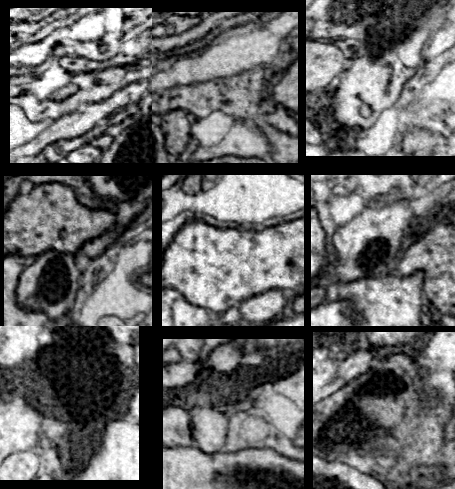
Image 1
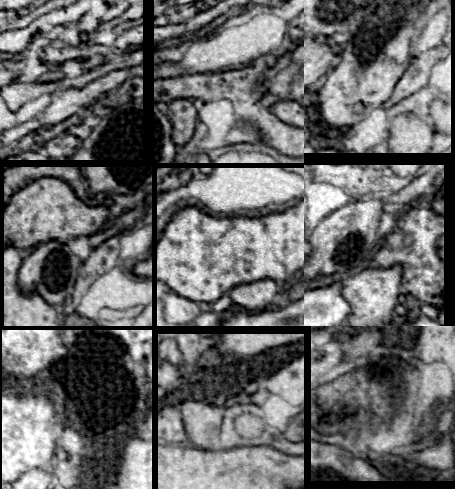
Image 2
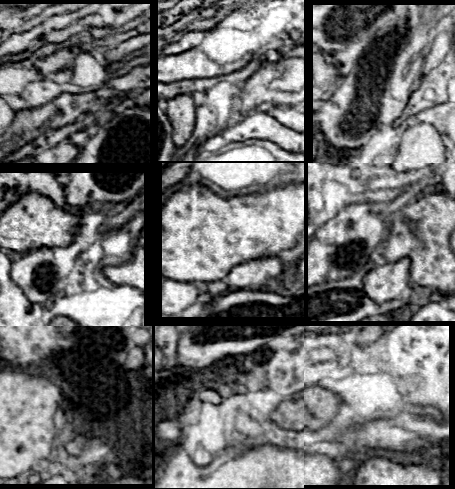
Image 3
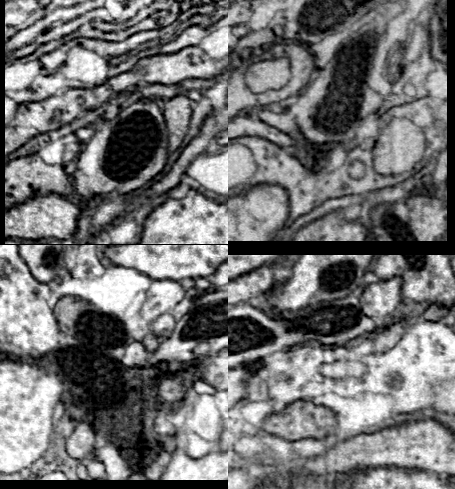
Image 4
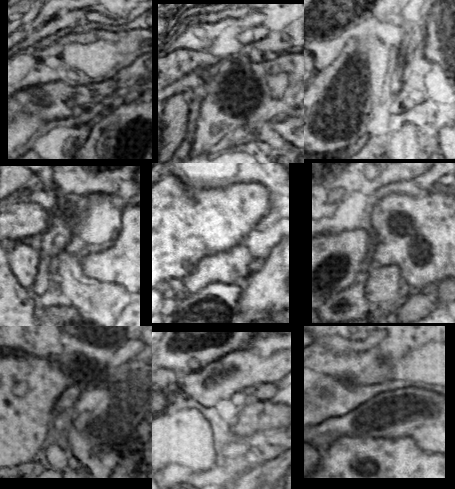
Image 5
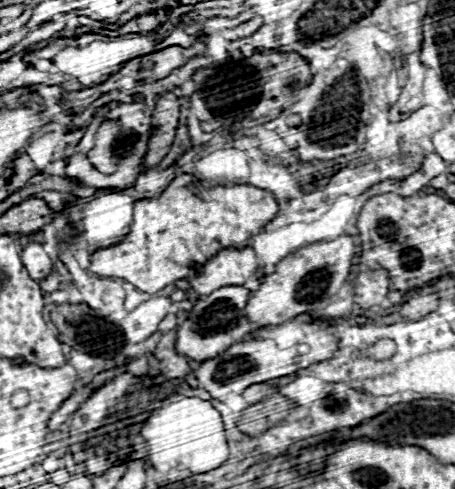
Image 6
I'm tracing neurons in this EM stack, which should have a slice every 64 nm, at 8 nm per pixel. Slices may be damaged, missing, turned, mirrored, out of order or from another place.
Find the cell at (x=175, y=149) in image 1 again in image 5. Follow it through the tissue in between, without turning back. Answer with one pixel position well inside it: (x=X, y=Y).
(x=174, y=120)

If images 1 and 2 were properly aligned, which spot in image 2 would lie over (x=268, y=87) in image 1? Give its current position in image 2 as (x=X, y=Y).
(x=275, y=75)

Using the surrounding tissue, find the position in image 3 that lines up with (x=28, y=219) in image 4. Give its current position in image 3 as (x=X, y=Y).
(x=16, y=230)

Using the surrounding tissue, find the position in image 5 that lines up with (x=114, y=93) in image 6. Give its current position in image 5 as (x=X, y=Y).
(x=121, y=89)

